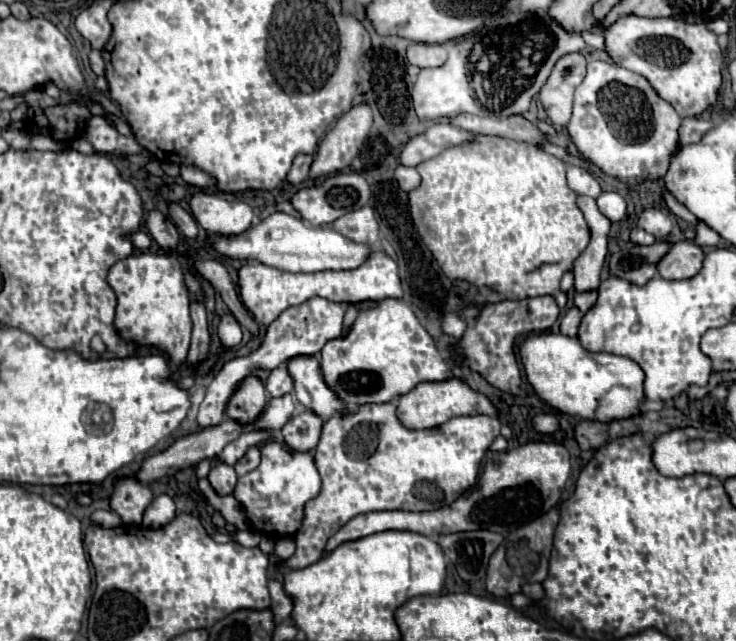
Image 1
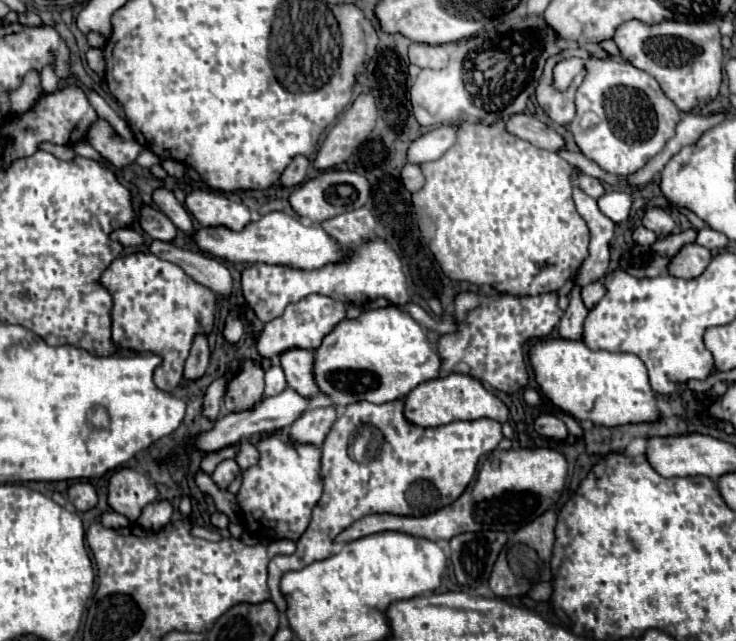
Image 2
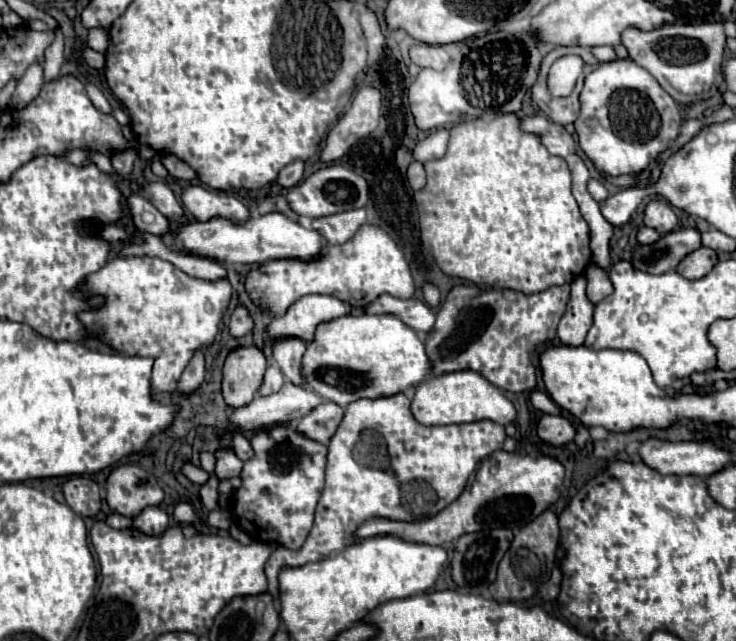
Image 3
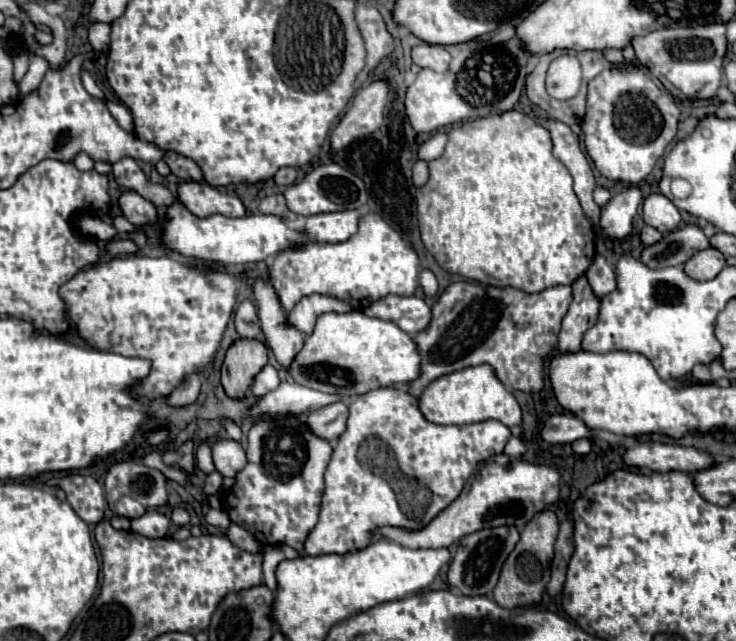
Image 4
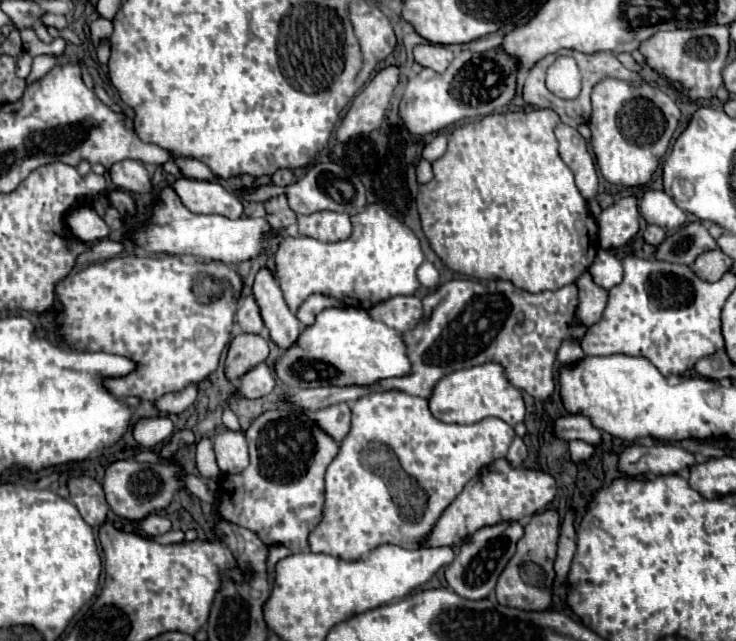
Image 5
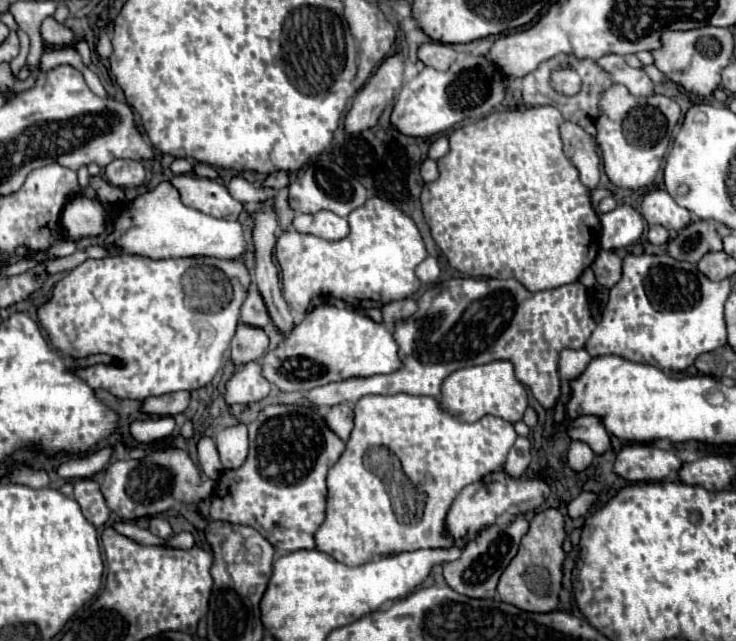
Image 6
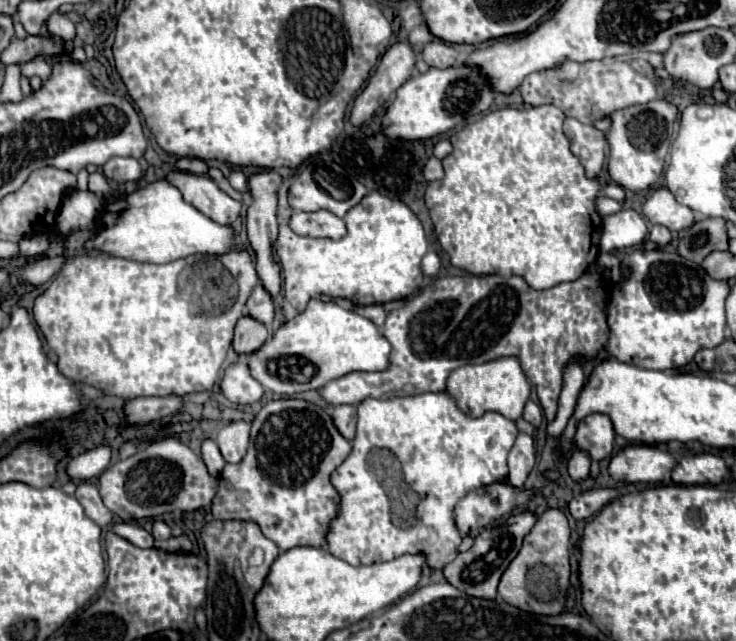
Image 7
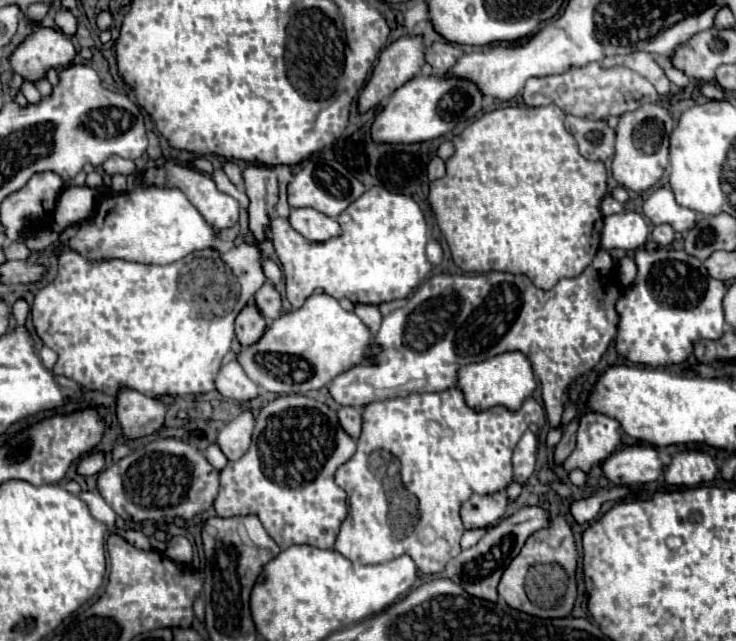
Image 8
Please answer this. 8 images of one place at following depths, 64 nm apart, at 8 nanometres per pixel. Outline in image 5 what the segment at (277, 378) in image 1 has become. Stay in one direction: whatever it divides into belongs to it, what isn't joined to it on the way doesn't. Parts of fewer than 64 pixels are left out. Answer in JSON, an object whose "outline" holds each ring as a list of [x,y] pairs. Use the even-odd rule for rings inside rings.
{"outline":[[[262,362],[260,366],[256,366],[256,370],[250,370],[248,374],[244,374],[244,378],[238,380],[238,396],[246,398],[266,396],[274,388],[276,388],[276,376],[266,362]]]}

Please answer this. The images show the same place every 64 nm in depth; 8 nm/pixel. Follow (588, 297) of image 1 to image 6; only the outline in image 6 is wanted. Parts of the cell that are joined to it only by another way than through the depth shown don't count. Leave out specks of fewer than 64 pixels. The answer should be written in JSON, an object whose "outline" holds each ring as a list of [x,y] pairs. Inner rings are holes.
{"outline":[[[600,250],[592,264],[592,270],[604,288],[612,288],[622,278],[622,260],[614,252]]]}

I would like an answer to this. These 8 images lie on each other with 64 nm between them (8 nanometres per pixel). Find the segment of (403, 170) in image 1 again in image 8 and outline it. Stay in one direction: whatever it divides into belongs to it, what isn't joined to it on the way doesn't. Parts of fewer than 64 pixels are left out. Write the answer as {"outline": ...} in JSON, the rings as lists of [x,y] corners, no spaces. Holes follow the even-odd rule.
{"outline":[[[434,156],[432,160],[430,160],[430,164],[428,164],[428,178],[430,180],[438,180],[438,178],[442,178],[446,174],[446,170],[444,170],[444,160],[440,160],[438,156]]]}

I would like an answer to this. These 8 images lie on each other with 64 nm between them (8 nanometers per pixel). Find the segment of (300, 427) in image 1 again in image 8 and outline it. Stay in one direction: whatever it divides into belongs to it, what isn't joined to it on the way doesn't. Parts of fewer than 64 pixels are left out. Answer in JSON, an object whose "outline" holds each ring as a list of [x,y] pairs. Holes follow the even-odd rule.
{"outline":[[[344,406],[344,408],[338,410],[340,426],[354,440],[360,436],[360,422],[362,422],[360,414],[362,414],[362,408],[356,408],[356,406]]]}

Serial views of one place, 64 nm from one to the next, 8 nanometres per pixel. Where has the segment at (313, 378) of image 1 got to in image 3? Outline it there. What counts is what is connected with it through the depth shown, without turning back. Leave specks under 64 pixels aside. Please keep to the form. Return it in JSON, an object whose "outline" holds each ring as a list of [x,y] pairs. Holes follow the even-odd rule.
{"outline":[[[288,338],[288,342],[276,342],[272,348],[272,354],[284,372],[286,380],[300,386],[304,384],[304,372],[302,372],[302,356],[306,352],[306,342],[300,342],[298,338]]]}

